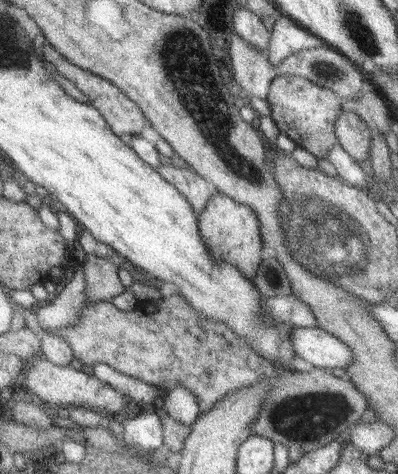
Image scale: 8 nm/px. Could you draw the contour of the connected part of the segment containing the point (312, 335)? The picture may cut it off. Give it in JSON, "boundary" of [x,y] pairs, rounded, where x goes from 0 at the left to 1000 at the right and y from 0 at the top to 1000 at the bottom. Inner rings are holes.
{"boundary":[[[744,690],[729,717],[744,747],[739,774],[746,785],[779,785],[789,776],[869,781],[892,764],[889,743],[864,722],[796,690]]]}

